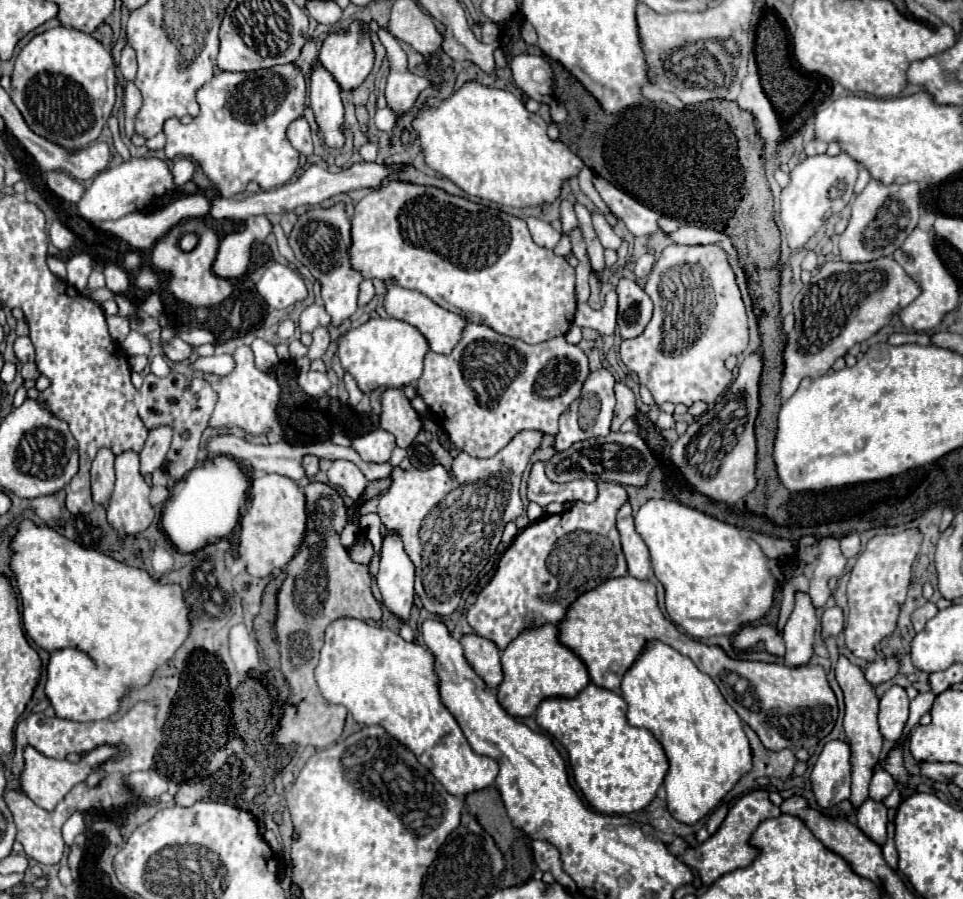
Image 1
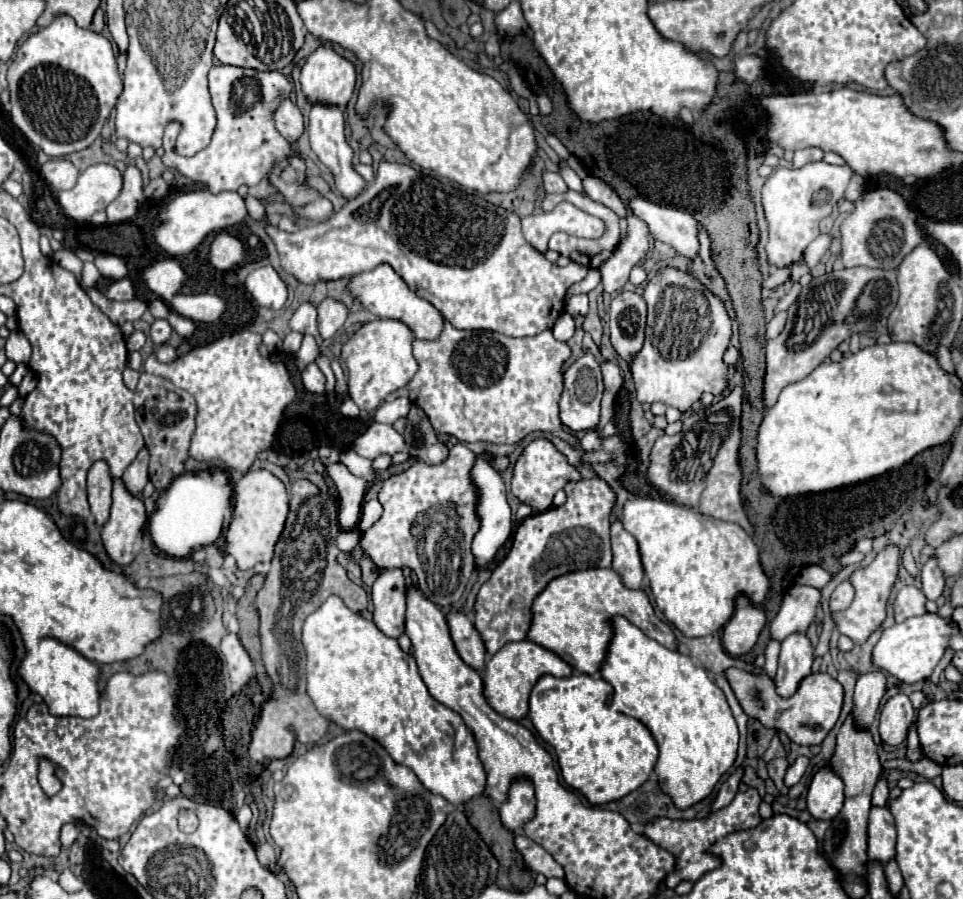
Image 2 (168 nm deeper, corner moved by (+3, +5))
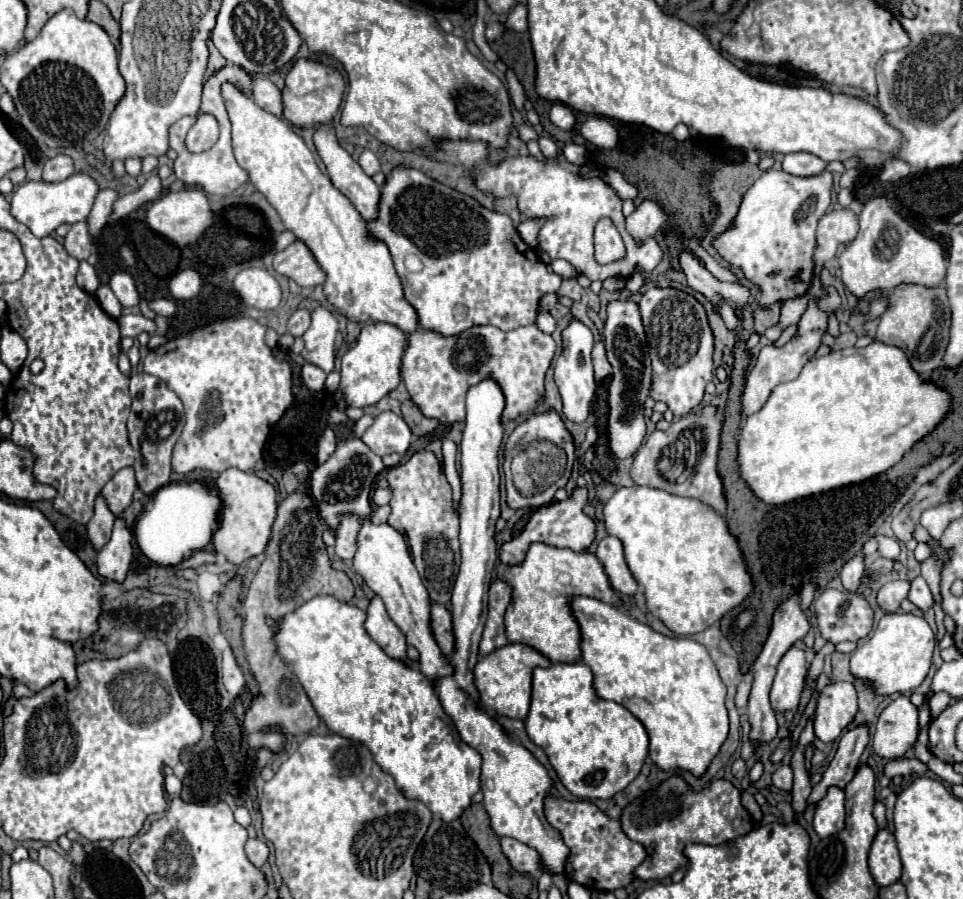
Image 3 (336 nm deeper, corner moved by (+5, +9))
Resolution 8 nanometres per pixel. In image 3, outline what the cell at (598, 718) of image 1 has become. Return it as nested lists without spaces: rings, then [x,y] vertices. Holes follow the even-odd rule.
[[[584,662],[550,664],[548,668],[536,668],[532,678],[532,704],[526,718],[528,738],[540,746],[560,782],[582,800],[610,798],[624,790],[640,772],[648,756],[648,734],[640,720],[636,720],[624,706],[602,700],[592,690],[592,670]]]

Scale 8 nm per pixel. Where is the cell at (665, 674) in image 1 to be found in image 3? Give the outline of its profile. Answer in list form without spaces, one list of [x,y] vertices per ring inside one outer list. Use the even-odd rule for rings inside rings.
[[[576,596],[570,600],[570,608],[572,608],[572,614],[580,626],[580,634],[582,634],[582,640],[580,640],[580,650],[582,650],[582,660],[584,664],[590,666],[592,674],[594,674],[594,692],[604,698],[604,700],[612,700],[612,702],[618,702],[618,704],[630,704],[630,712],[644,724],[646,732],[648,732],[648,738],[650,738],[650,758],[662,768],[662,770],[676,770],[676,768],[682,768],[682,770],[690,770],[692,774],[700,776],[704,774],[706,766],[712,762],[712,758],[718,754],[722,742],[726,740],[728,736],[728,712],[726,712],[726,706],[724,706],[724,698],[726,698],[726,686],[724,682],[720,680],[720,674],[710,658],[710,654],[706,652],[706,648],[690,638],[668,638],[656,630],[652,630],[648,624],[642,624],[634,618],[630,618],[628,614],[616,610],[612,604],[606,604],[606,602],[600,602],[596,598],[588,598],[588,596]]]

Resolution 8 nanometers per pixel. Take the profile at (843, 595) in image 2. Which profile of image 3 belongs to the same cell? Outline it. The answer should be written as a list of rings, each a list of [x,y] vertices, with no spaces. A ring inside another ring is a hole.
[[[856,554],[856,558],[852,558],[850,562],[844,564],[842,572],[840,572],[840,578],[842,578],[842,584],[846,590],[856,590],[860,586],[860,580],[864,576],[864,554]]]

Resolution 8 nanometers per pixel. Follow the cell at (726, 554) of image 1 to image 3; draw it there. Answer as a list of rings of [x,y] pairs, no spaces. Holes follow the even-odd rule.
[[[624,486],[618,488],[604,504],[602,520],[606,532],[622,542],[626,564],[634,580],[644,588],[648,610],[678,636],[688,636],[710,628],[752,594],[750,574],[746,572],[738,542],[730,534],[726,520],[694,498],[674,496],[656,488]]]

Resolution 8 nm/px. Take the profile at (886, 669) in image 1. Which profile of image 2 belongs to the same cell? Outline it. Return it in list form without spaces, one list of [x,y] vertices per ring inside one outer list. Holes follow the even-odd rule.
[[[872,670],[858,678],[854,688],[854,718],[860,728],[868,728],[872,724],[884,692],[886,676],[882,670]]]

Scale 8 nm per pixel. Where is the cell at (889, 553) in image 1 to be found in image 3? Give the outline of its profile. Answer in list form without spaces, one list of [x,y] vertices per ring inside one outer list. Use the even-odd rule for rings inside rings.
[[[822,590],[820,598],[814,604],[816,620],[820,636],[832,644],[852,640],[858,642],[860,638],[868,636],[872,630],[872,608],[864,596],[856,596],[842,590]]]

